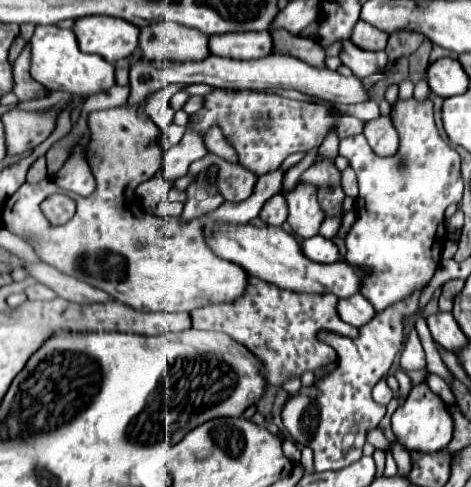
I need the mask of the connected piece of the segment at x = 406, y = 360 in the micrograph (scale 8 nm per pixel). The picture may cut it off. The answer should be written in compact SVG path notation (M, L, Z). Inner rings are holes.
M410 330L408 334L408 346L404 348L402 356L400 356L400 366L404 372L408 370L420 370L426 366L426 358L424 358L424 350L422 344L418 340L416 330Z

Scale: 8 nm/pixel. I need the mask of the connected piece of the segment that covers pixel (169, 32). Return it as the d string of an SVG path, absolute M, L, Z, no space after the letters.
M160 22L142 28L140 50L144 60L150 62L200 62L210 56L206 34L174 22Z

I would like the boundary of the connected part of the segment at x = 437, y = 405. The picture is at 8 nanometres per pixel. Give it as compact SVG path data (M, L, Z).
M422 380L412 388L406 402L392 414L392 432L396 436L396 442L402 444L408 452L438 452L452 440L454 418L444 400L428 388L426 380Z

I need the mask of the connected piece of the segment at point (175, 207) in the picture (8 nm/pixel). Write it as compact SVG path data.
M164 202L162 206L158 206L156 214L158 216L180 216L182 208L184 208L182 202Z

